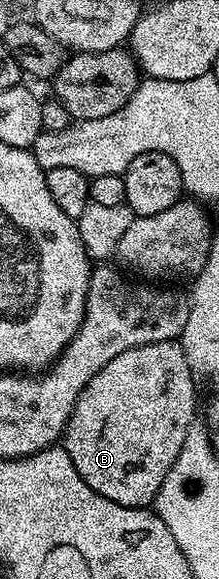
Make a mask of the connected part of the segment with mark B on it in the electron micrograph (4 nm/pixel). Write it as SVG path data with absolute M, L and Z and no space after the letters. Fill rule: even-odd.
M179 340L145 344L113 356L83 386L61 439L81 480L113 504L150 507L189 428L196 425L195 382Z

